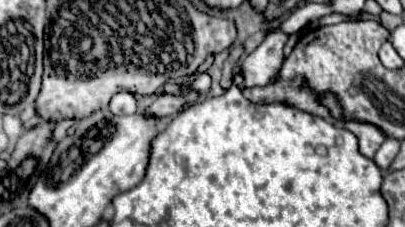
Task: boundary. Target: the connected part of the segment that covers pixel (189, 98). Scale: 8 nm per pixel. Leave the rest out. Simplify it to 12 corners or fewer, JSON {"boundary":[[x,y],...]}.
{"boundary":[[197,93],[159,95],[143,115],[175,117],[183,105],[195,103]]}

